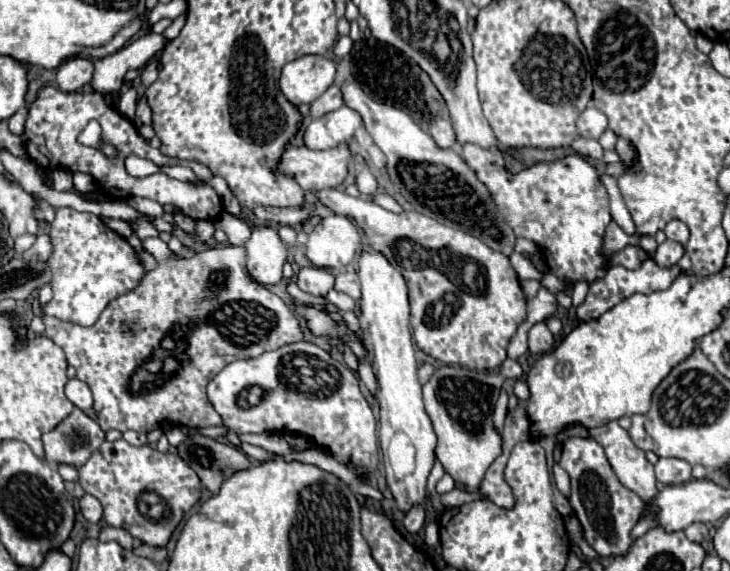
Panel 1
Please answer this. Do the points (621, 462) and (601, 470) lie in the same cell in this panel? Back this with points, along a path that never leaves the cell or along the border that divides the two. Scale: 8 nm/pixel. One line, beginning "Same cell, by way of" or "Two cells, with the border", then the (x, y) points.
Two cells, with the border (589, 435), (604, 447), (606, 456), (620, 482), (634, 492), (634, 494), (637, 494), (644, 501), (646, 507)

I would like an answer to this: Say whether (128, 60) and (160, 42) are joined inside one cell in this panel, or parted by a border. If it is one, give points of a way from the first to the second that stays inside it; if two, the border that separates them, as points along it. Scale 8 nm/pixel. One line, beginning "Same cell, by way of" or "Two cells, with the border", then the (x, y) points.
Same cell, by way of (143, 53)

